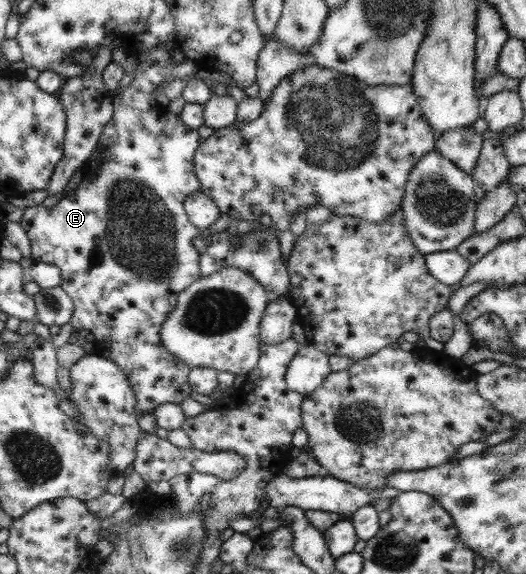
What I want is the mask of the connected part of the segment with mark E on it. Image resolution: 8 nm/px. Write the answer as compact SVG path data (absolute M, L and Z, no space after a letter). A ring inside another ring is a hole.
M153 48L153 50L145 50L143 54L135 57L134 68L137 71L133 72L133 80L131 83L120 90L112 100L112 117L111 120L103 127L99 140L94 150L91 152L89 159L80 167L82 177L74 189L68 190L64 197L50 208L43 207L43 205L33 205L23 209L22 218L20 220L20 227L25 231L30 242L30 253L35 262L43 262L45 264L53 265L60 270L61 288L67 296L72 300L74 309L70 319L69 326L73 328L74 332L80 330L88 330L95 337L93 341L94 353L103 358L111 359L122 371L123 376L127 379L130 389L133 391L135 397L135 410L140 414L152 412L158 404L173 403L180 404L185 398L190 396L192 390L189 388L187 380L187 373L189 368L185 368L183 361L175 358L168 350L165 350L160 344L159 329L162 322L165 322L168 314L175 308L177 296L183 293L185 288L189 287L195 279L201 277L199 270L199 253L192 245L192 240L203 234L201 230L195 228L187 218L184 211L184 200L188 194L200 190L200 184L193 172L194 169L194 154L199 147L201 139L197 135L197 130L185 127L177 116L166 111L165 106L156 103L153 92L162 83L168 83L174 80L177 84L188 80L196 75L196 66L193 61L184 59L180 63L174 63L170 59L170 53L164 48Z

